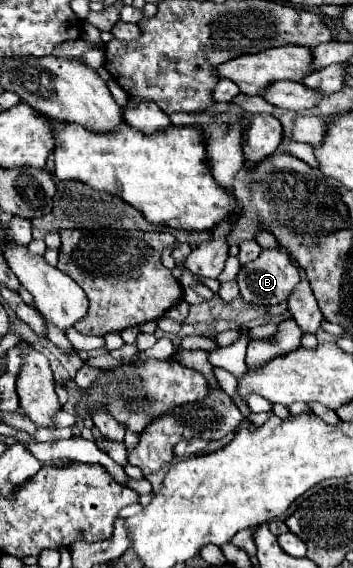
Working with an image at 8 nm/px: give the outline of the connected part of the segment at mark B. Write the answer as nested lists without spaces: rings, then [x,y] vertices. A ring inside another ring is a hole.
[[[281,248],[263,250],[259,254],[259,258],[241,266],[241,272],[237,274],[237,284],[239,284],[239,290],[241,290],[241,298],[245,302],[269,308],[269,306],[281,304],[283,300],[289,298],[293,288],[299,284],[299,270],[291,264],[289,254],[283,252]]]

